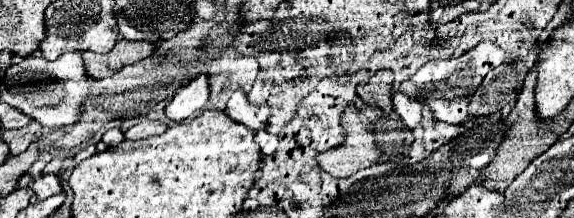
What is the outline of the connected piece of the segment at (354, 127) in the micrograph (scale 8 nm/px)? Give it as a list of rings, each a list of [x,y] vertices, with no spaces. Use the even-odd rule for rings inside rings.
[[[366,105],[364,109],[346,109],[344,117],[344,133],[346,133],[346,143],[342,147],[330,149],[326,153],[318,155],[318,163],[324,171],[328,171],[334,177],[350,177],[360,169],[372,167],[376,163],[384,163],[384,161],[402,161],[412,143],[414,143],[414,135],[412,131],[404,125],[404,121],[392,111],[386,113],[378,107],[370,107]]]

